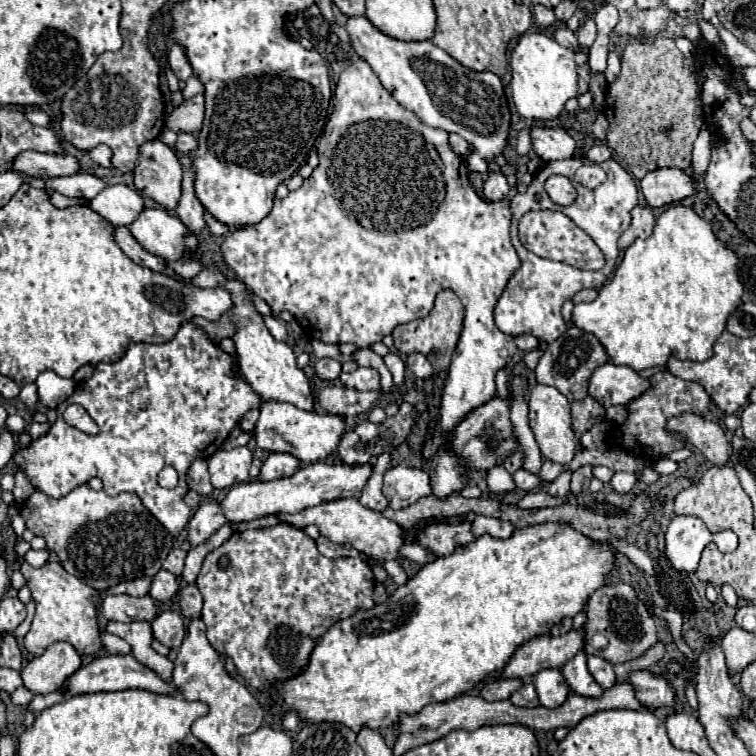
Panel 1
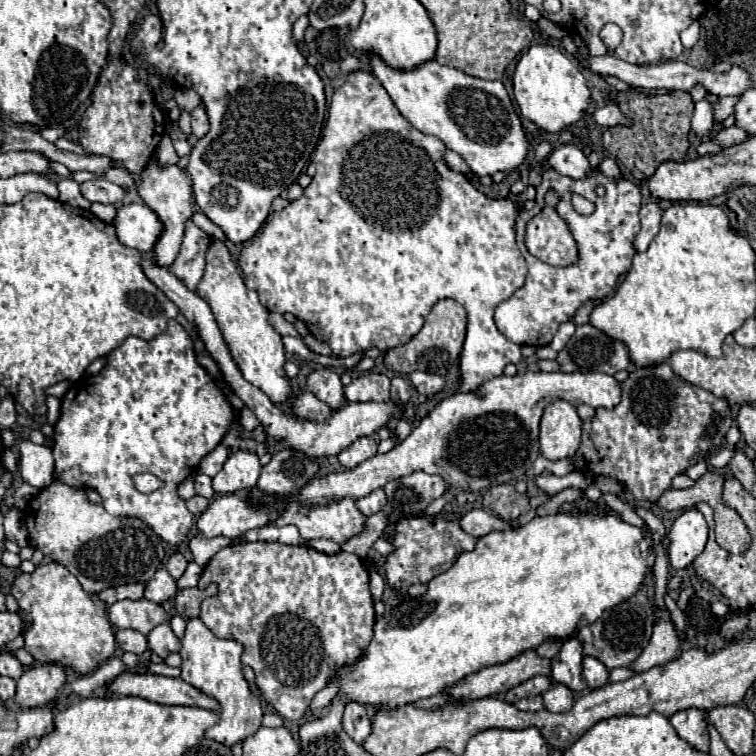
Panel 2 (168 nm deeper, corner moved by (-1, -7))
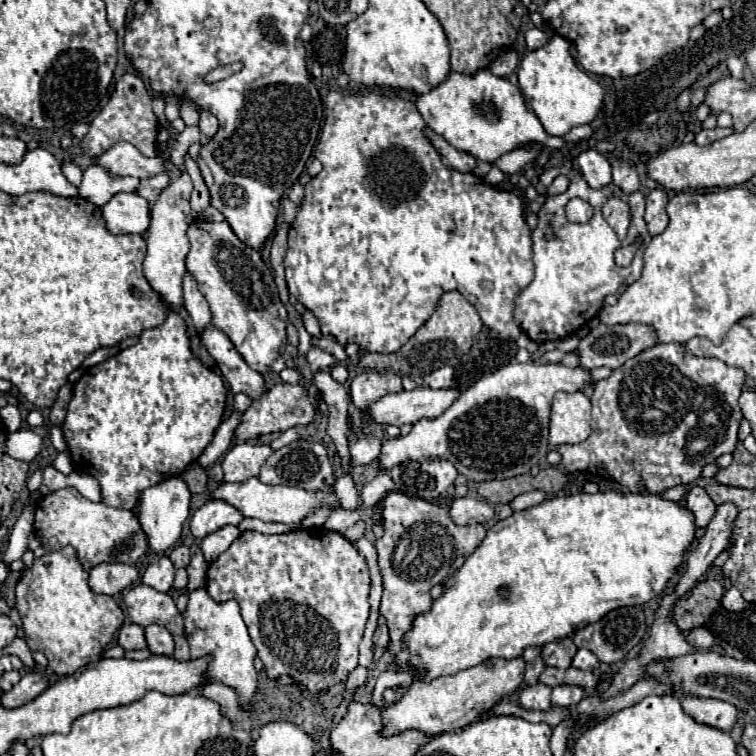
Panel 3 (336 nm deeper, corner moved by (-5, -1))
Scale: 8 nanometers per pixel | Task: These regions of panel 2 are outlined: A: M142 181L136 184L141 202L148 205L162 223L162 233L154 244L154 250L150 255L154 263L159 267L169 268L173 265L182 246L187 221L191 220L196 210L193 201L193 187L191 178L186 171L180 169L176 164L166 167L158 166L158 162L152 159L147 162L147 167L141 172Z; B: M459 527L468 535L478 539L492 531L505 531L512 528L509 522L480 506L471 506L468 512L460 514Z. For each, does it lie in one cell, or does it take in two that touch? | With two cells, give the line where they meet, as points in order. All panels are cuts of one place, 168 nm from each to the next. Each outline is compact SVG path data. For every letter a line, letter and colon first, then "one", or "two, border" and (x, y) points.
A: one
B: one

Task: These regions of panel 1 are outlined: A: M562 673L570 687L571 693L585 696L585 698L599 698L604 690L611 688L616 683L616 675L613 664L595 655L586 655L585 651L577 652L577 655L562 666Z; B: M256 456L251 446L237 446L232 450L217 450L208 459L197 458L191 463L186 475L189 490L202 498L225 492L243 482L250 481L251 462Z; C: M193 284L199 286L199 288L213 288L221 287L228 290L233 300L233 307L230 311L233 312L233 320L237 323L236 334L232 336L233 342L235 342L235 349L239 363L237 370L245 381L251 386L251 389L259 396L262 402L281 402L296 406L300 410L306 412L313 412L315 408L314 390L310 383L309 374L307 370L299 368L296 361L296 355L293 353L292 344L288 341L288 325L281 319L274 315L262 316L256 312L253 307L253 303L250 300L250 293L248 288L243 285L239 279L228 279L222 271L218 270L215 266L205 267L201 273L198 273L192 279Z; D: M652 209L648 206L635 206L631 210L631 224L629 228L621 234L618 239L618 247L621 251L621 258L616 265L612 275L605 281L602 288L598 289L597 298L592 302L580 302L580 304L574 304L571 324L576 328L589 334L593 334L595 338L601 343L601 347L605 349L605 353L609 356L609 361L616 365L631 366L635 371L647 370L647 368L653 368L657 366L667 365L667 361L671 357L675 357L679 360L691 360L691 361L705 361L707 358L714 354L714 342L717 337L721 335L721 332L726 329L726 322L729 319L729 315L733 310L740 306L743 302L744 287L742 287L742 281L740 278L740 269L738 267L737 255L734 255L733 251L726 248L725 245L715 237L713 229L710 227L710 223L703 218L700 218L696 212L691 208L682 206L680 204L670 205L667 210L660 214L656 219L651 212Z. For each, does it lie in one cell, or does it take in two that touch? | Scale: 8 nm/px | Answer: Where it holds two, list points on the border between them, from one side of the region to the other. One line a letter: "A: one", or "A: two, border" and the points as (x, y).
A: two, border (586, 655), (588, 672), (604, 689)
B: two, border (208, 459), (207, 471), (210, 483), (215, 491)
C: two, border (262, 316), (262, 322), (268, 331), (276, 339), (288, 342)
D: two, border (656, 219), (652, 231), (647, 237), (637, 237), (621, 252)

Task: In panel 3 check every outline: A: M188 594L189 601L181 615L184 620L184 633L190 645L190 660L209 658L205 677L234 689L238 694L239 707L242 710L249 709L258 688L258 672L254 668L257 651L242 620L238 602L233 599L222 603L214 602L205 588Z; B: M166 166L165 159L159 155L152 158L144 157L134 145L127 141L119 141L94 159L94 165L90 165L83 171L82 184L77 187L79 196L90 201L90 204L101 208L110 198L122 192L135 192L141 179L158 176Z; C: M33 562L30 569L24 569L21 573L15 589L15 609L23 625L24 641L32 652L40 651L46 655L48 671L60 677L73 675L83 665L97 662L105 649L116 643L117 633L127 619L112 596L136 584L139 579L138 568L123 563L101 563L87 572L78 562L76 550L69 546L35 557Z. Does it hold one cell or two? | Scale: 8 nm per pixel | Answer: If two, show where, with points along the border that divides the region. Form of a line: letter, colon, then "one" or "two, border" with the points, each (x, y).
A: one
B: two, border (94, 164), (100, 165), (113, 174), (130, 175), (140, 179)
C: two, border (89, 572), (87, 581), (89, 586), (97, 593), (111, 596)

